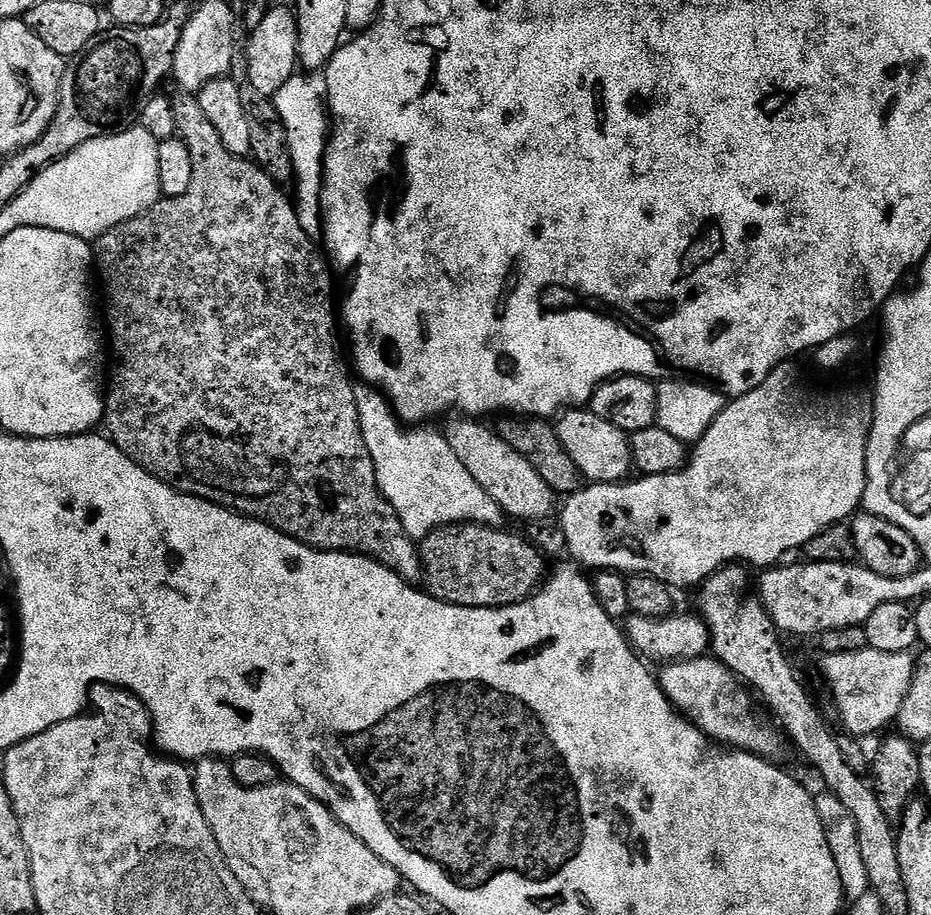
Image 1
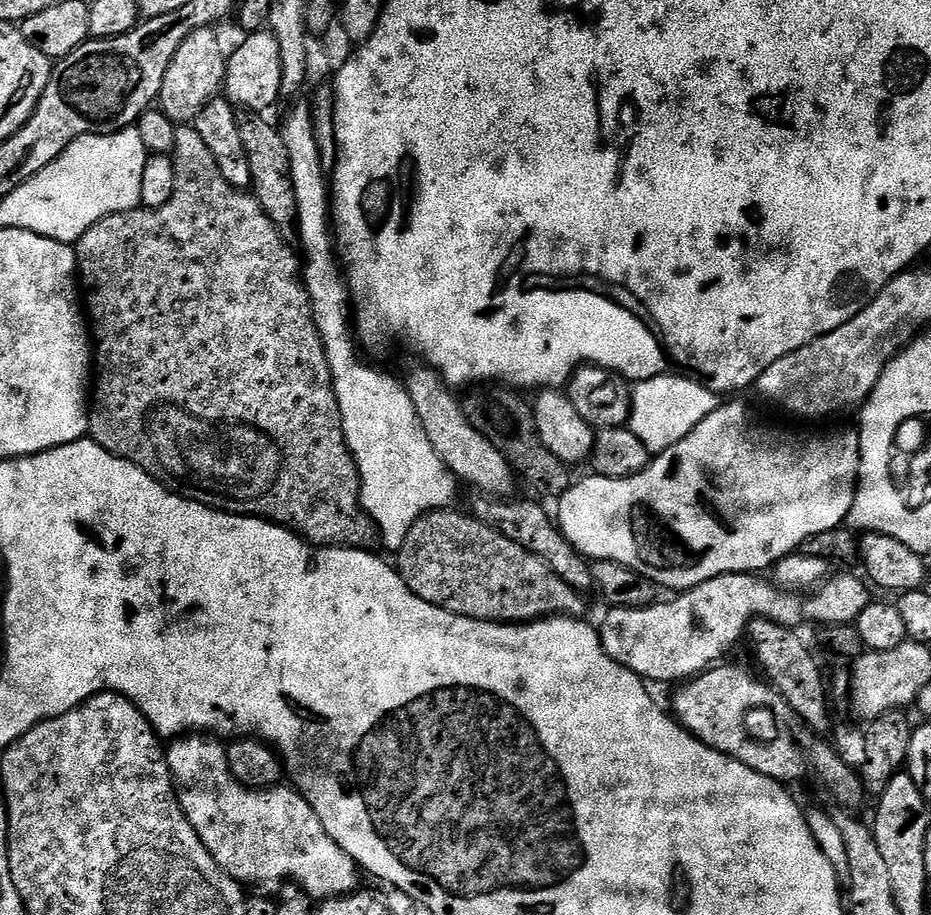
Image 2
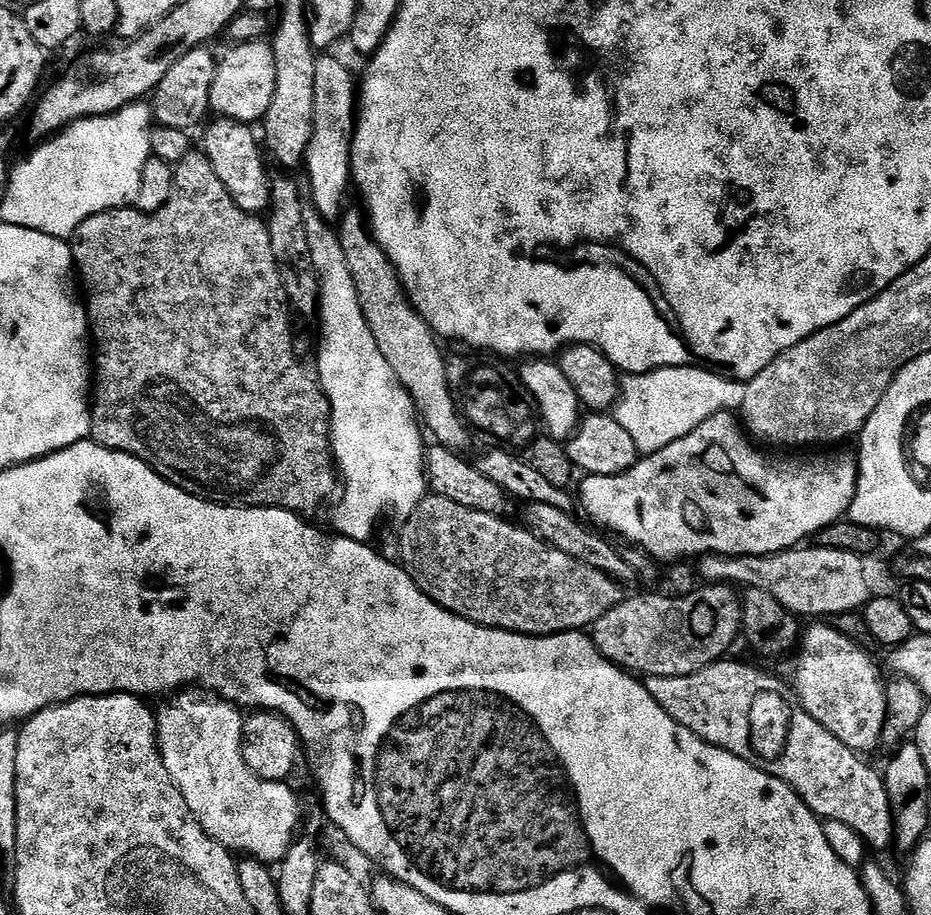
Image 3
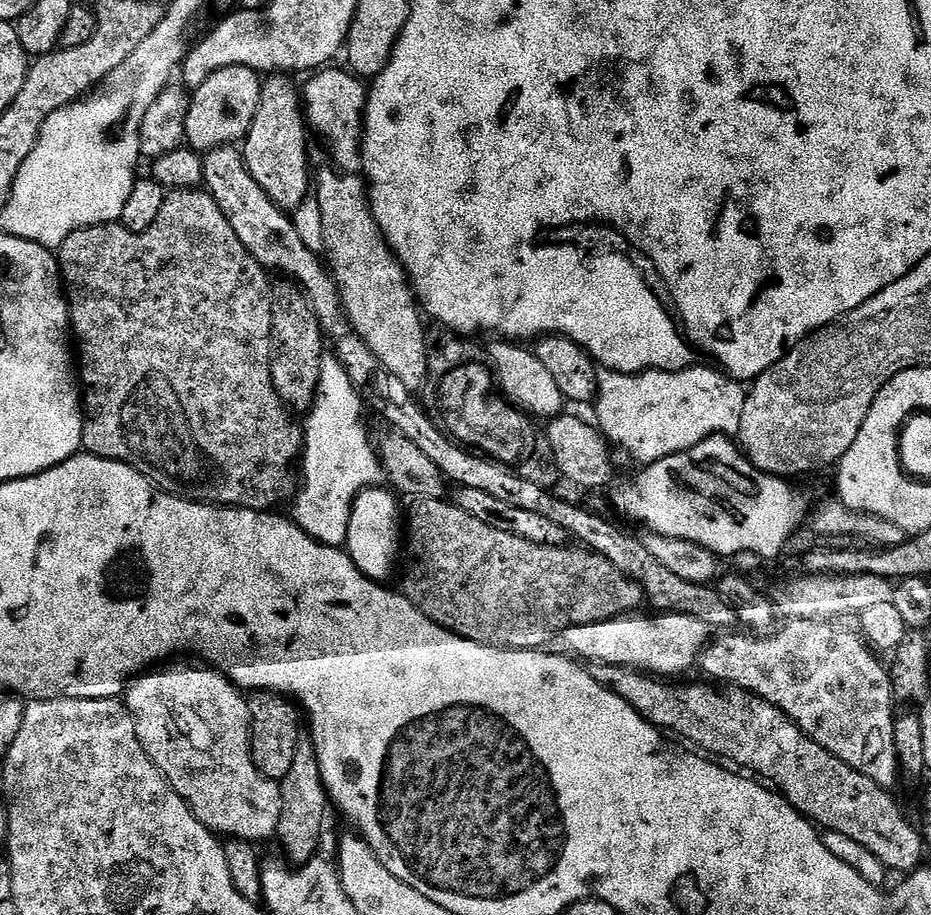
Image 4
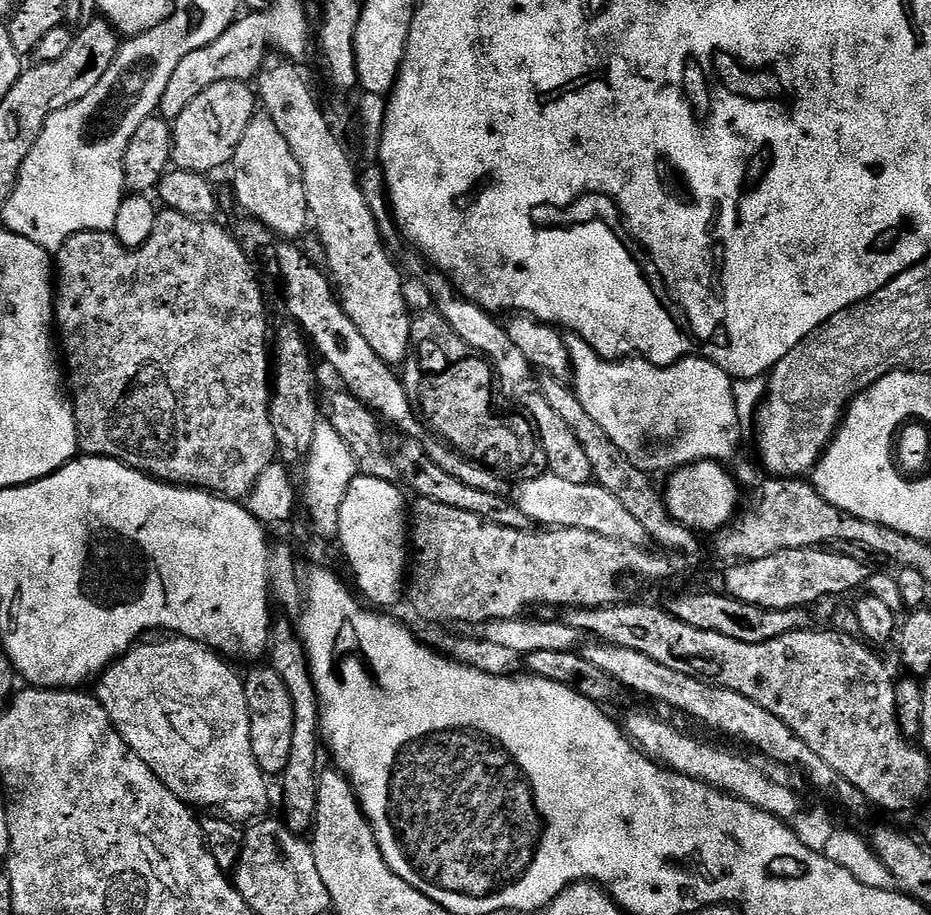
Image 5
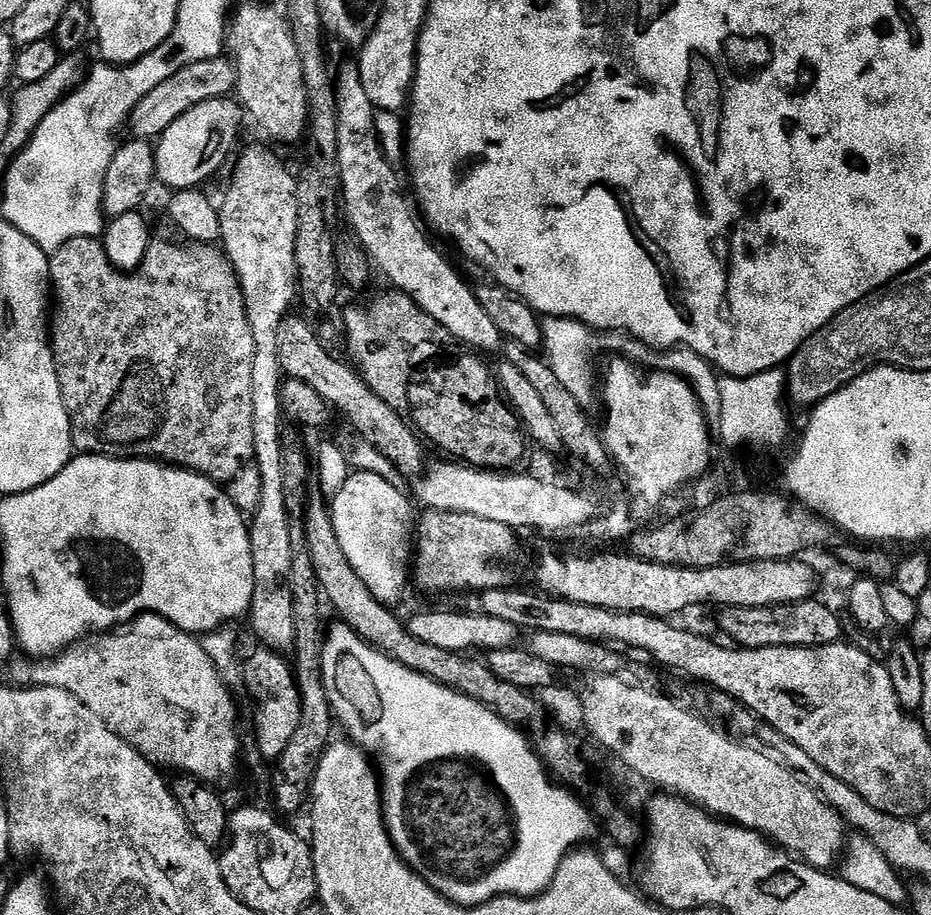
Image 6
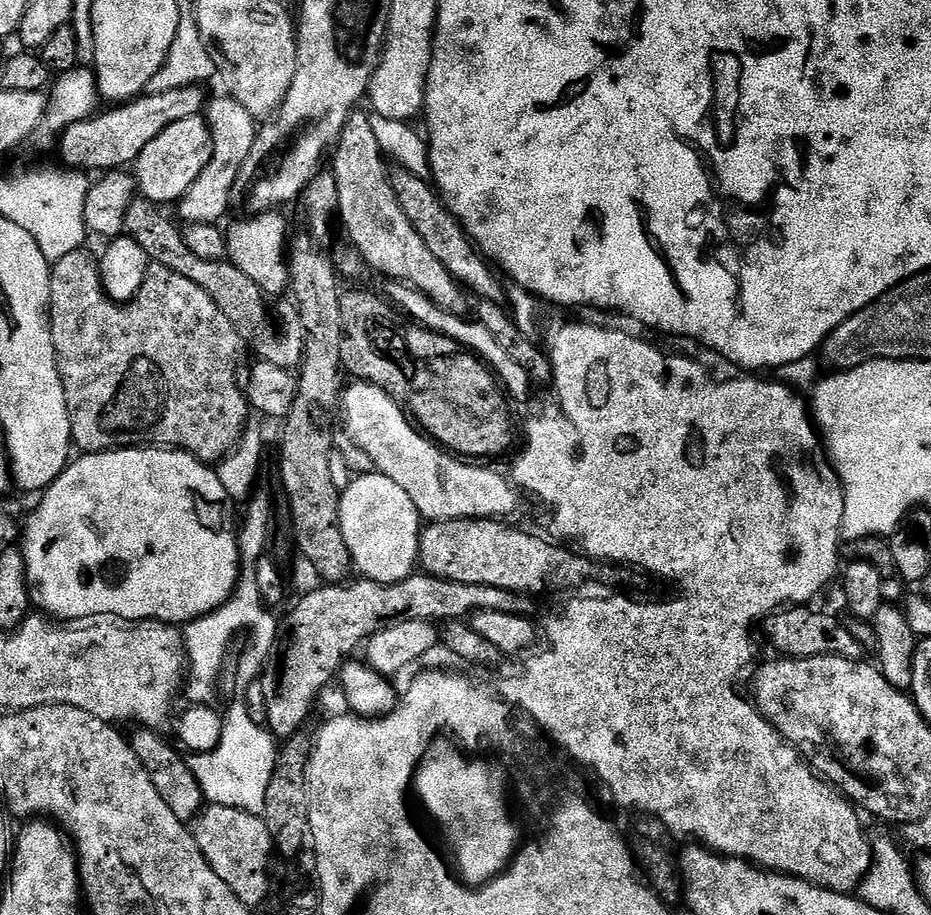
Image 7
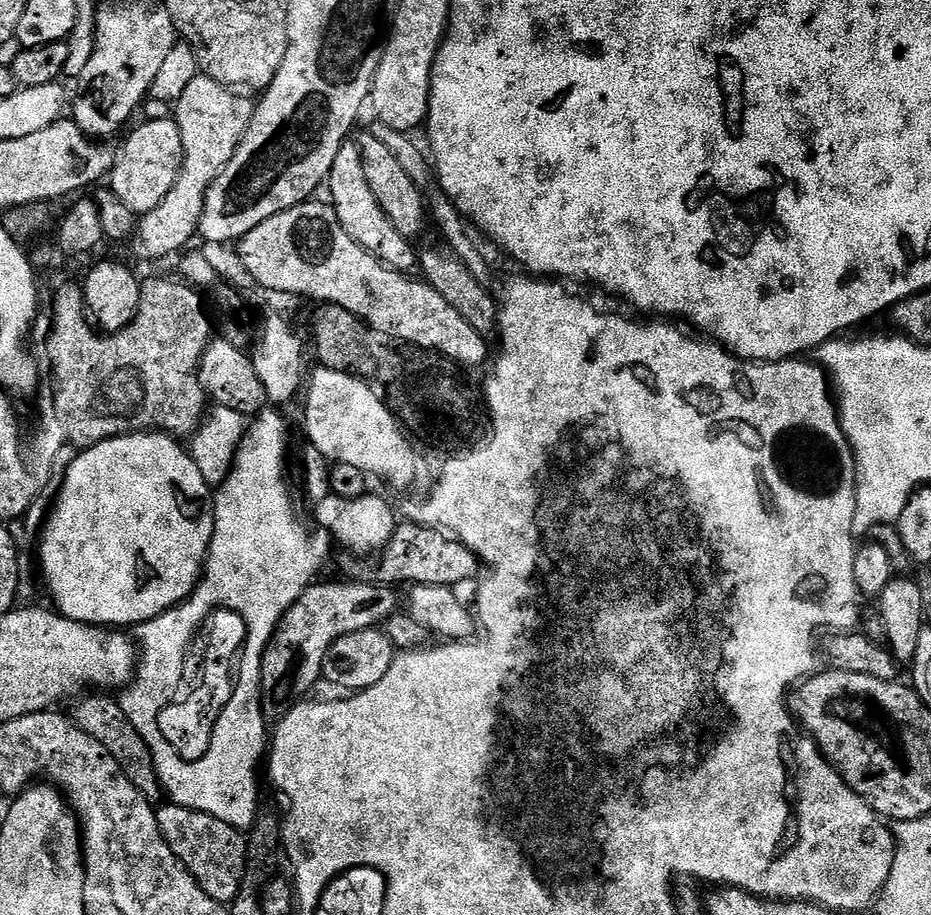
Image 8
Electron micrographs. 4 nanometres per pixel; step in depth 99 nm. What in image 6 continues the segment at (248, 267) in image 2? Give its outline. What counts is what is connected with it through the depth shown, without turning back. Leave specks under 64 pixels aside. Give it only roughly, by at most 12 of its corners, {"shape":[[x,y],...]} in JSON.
{"shape":[[50,256],[72,447],[230,482],[254,330],[231,261]]}

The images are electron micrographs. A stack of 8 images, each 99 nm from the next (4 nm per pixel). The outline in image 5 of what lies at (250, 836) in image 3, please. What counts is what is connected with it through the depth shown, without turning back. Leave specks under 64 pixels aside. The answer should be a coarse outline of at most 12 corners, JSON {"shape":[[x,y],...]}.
{"shape":[[185,636],[133,644],[95,681],[178,799],[252,822],[241,673]]}

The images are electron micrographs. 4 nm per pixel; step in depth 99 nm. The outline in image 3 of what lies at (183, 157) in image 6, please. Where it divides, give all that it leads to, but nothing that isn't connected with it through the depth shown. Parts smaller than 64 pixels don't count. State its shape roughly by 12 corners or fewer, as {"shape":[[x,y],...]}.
{"shape":[[271,43],[221,59],[210,90],[217,117],[263,121],[276,85]]}

